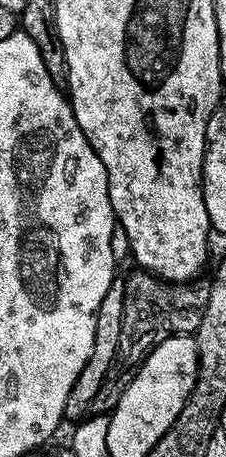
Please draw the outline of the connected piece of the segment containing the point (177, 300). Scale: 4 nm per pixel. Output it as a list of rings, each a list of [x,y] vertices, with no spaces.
[[[143,269],[133,272],[129,279],[123,280],[124,320],[120,353],[108,370],[107,377],[102,381],[102,389],[98,389],[98,397],[94,397],[92,402],[91,414],[96,417],[111,415],[118,401],[122,401],[122,393],[136,376],[137,364],[153,347],[157,347],[172,335],[192,335],[199,329],[199,323],[206,311],[207,299],[210,297],[209,284],[204,281],[166,283]]]

